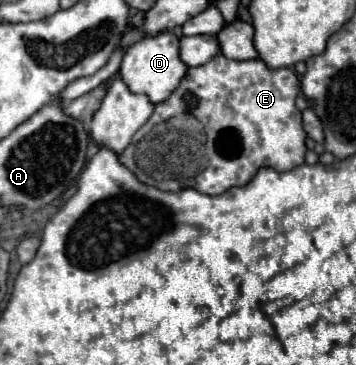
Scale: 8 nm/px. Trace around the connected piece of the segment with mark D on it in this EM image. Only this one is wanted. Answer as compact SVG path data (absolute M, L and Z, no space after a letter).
M160 32L156 36L144 36L140 42L132 44L126 50L126 56L120 66L120 78L132 92L148 94L148 98L158 104L174 92L186 70L188 66L180 60L180 38L172 32Z

